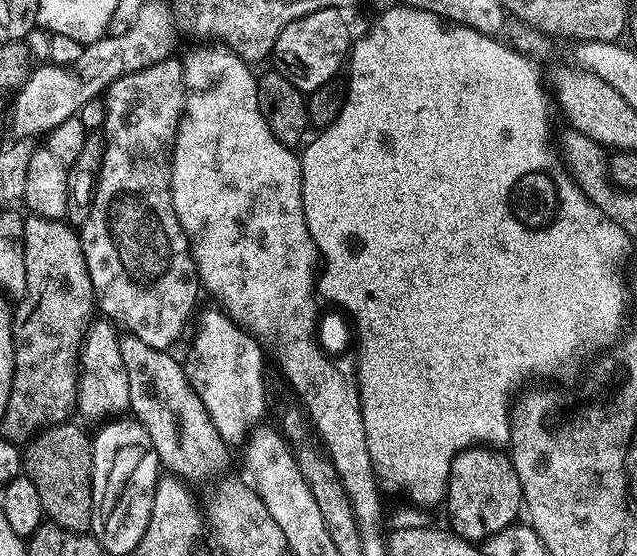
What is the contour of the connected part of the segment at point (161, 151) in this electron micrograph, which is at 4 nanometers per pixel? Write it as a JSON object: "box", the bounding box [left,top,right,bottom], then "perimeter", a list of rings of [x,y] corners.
{"box":[80,56,200,351],"perimeter":[[[171,56],[143,70],[123,74],[107,88],[104,105],[106,118],[100,129],[104,135],[102,168],[94,186],[88,220],[80,227],[94,300],[97,309],[103,310],[106,313],[103,315],[119,331],[148,344],[148,348],[169,351],[170,345],[181,336],[200,291],[198,265],[190,256],[190,241],[172,204],[170,160],[174,156],[178,125],[186,112],[186,81],[181,61]]]}

